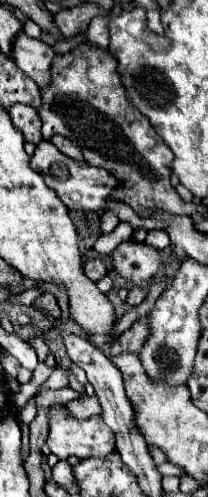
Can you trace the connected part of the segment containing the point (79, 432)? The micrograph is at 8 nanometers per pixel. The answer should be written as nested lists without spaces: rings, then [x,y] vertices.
[[[54,406],[50,410],[50,436],[46,440],[52,454],[60,458],[78,456],[108,456],[114,452],[114,432],[106,428],[102,416],[92,416],[90,420],[70,420],[64,406]]]

